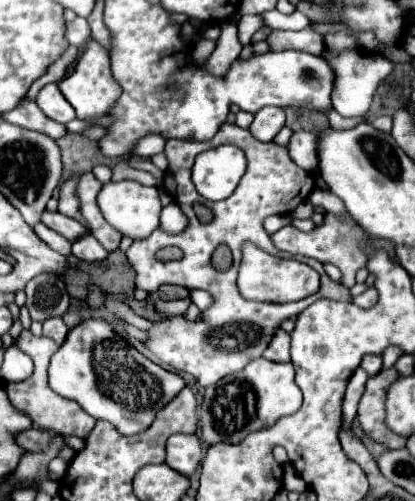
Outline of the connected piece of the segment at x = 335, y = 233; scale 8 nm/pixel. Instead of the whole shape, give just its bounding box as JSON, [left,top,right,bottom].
[272,214,392,288]

